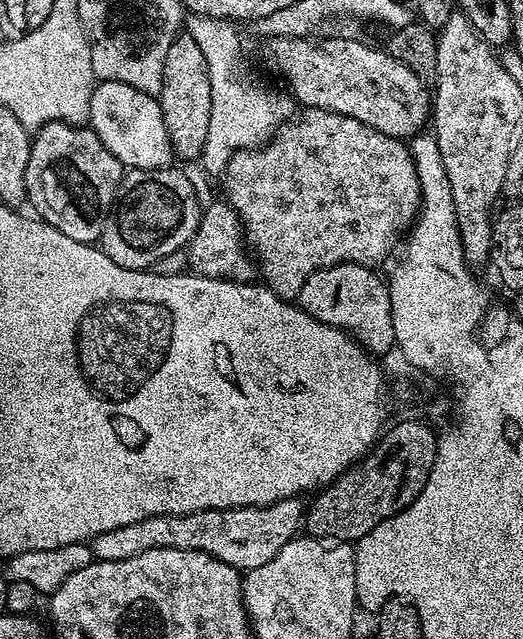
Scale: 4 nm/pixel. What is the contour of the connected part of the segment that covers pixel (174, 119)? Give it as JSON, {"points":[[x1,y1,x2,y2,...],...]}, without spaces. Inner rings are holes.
{"points":[[187,33,178,34,171,48,167,48,159,101,163,124,167,124,167,136,173,145,174,155,181,158,182,163,198,161,207,140,207,128,211,125,211,76,207,76,207,59,203,51]]}

